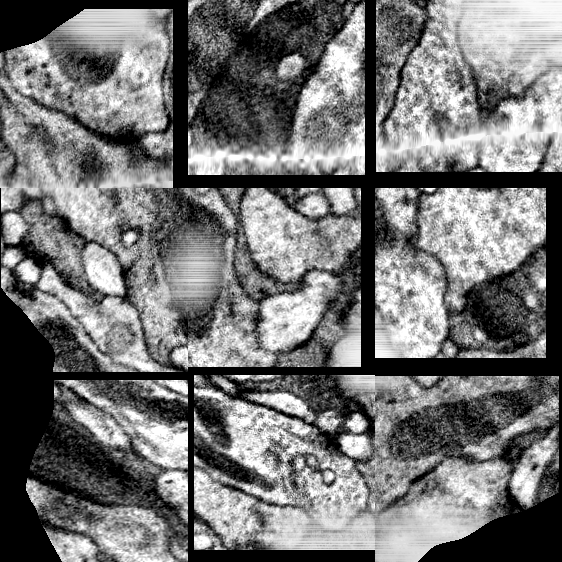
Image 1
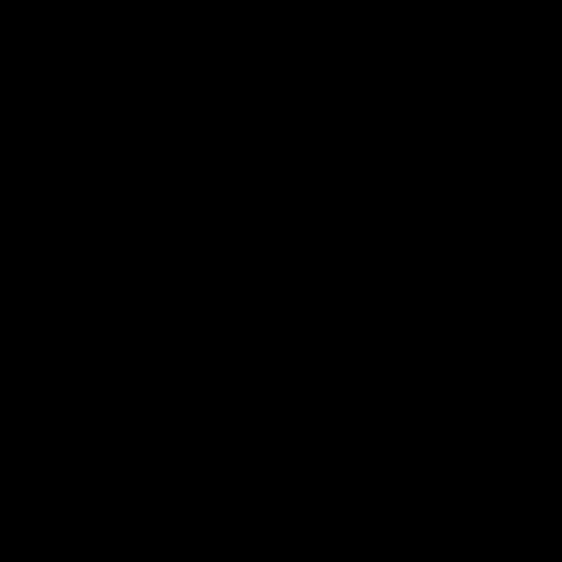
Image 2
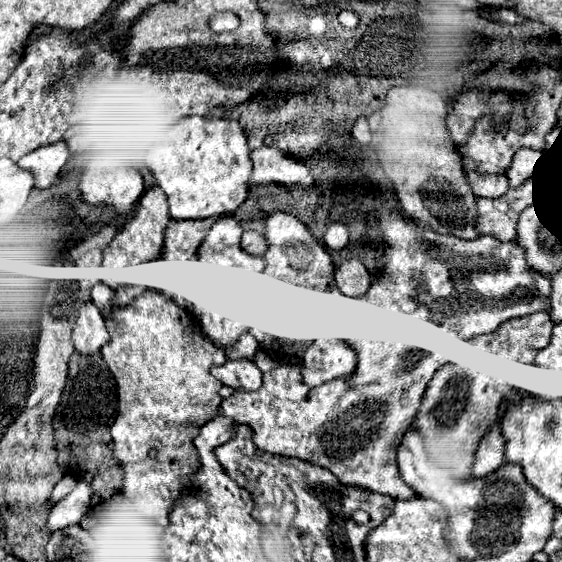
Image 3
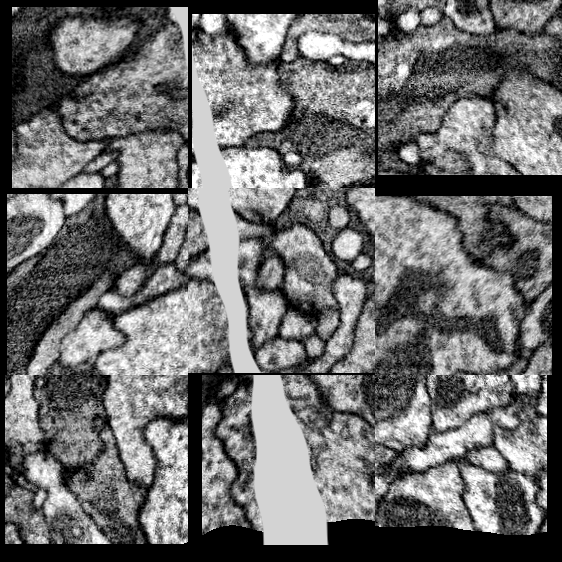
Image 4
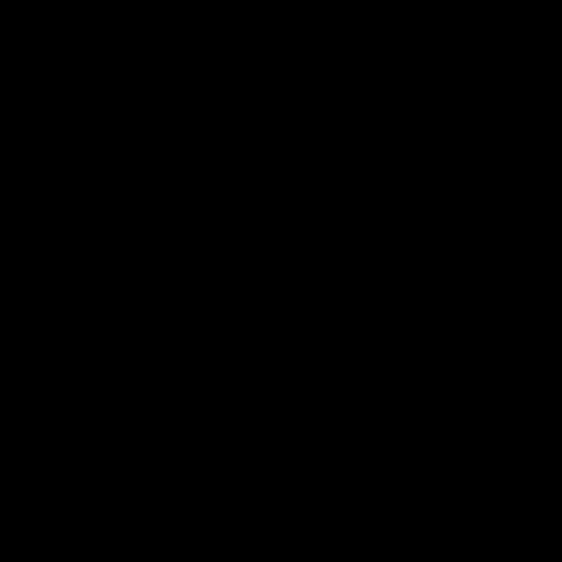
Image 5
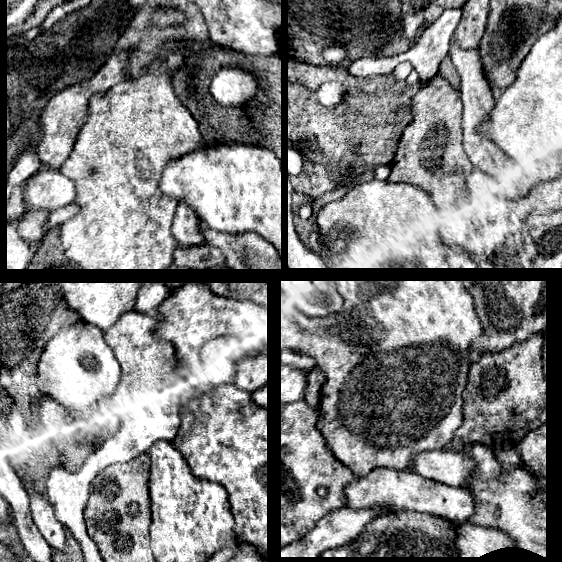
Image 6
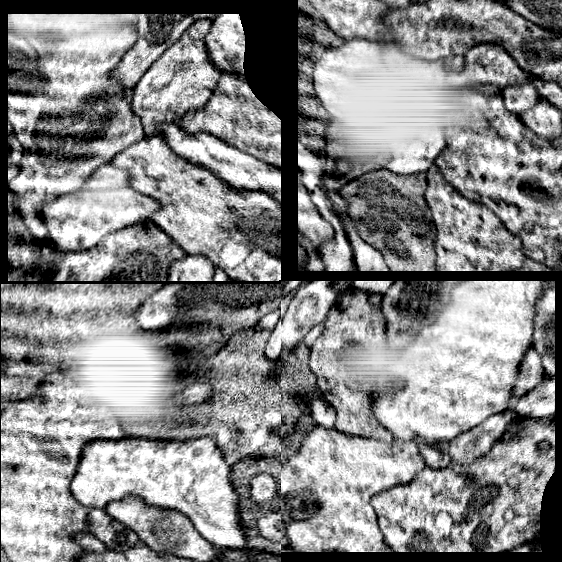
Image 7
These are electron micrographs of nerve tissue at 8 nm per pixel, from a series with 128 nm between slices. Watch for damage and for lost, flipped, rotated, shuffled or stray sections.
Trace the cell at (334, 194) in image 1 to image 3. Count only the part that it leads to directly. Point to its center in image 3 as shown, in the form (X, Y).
(220, 257)

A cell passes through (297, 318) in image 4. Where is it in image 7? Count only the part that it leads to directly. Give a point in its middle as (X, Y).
(550, 91)

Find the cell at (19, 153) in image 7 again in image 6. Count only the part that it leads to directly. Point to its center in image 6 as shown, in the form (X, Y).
(316, 379)

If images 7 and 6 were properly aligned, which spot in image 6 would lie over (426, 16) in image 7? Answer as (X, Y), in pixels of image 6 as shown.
(161, 300)

